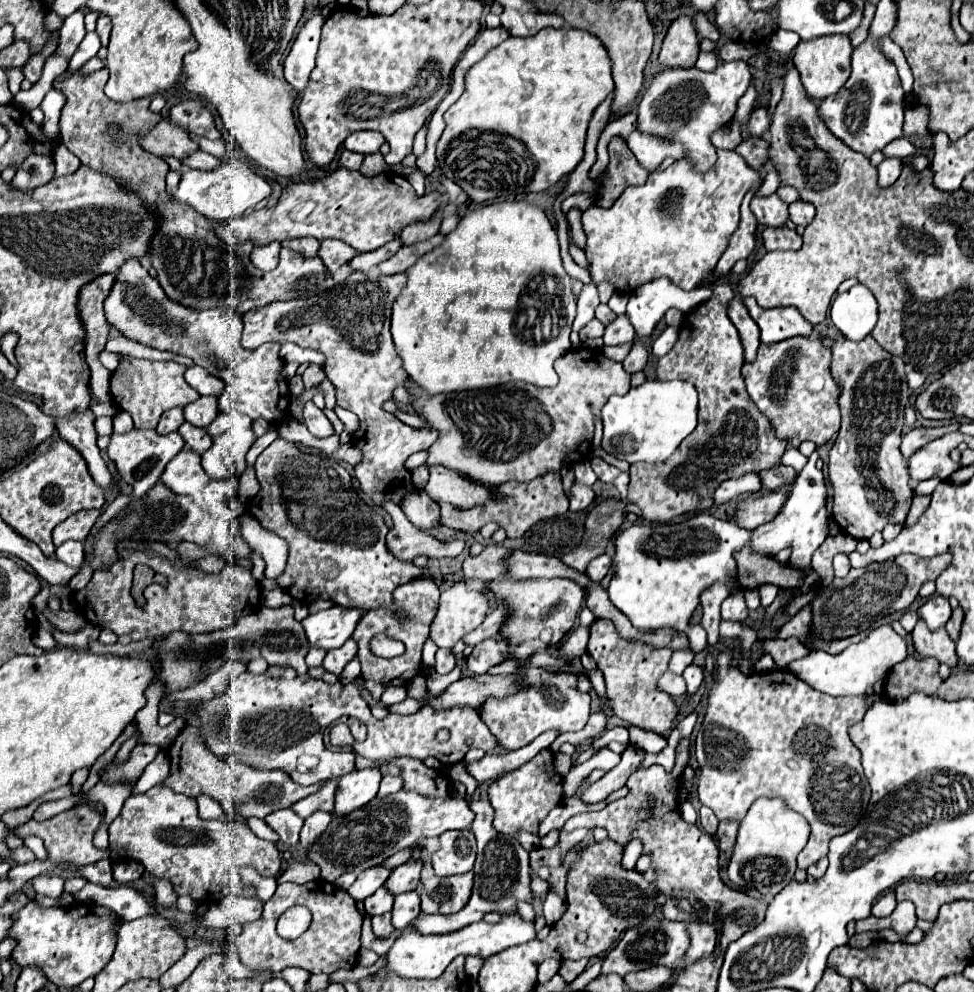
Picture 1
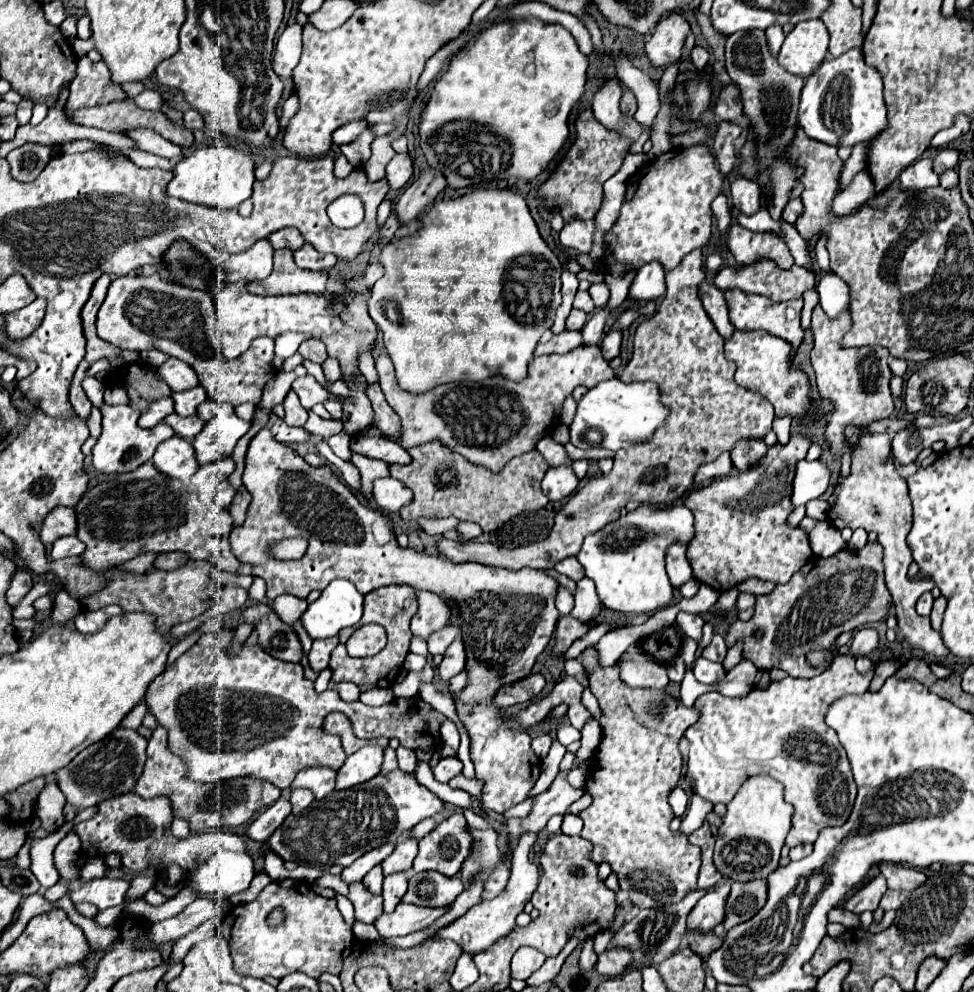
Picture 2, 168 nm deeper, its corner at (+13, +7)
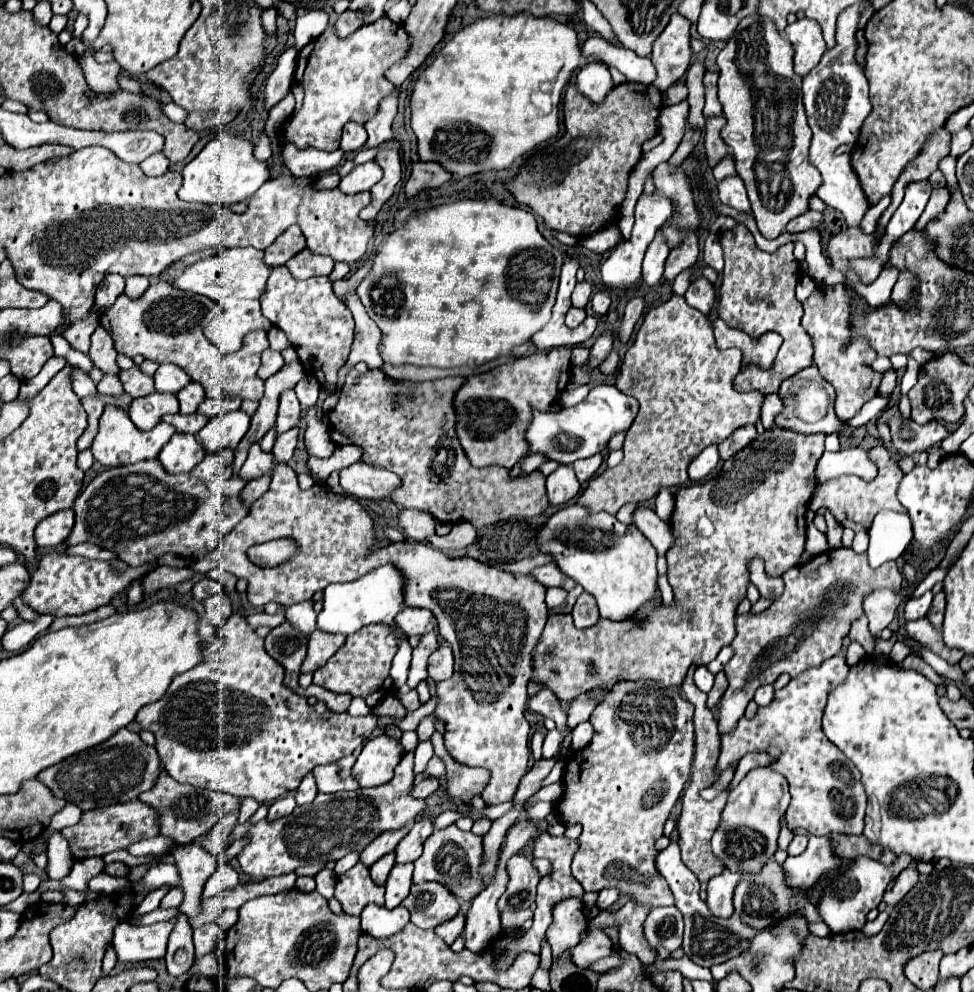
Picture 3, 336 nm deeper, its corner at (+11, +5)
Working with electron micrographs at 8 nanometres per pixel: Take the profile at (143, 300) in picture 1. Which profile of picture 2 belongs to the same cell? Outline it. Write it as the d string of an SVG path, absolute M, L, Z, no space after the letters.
M152 273L148 277L116 277L110 283L106 301L98 311L96 327L100 339L120 349L158 349L170 357L182 359L196 371L200 385L208 391L208 397L216 401L228 401L232 405L258 405L266 381L274 377L274 369L270 367L270 361L274 357L272 339L258 337L238 359L224 359L218 345L216 305L212 293L192 287L180 287L180 283L168 283L168 279L160 279L160 273Z

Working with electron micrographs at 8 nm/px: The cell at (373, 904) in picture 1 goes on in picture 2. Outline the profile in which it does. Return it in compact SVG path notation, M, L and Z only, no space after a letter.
M376 865L376 867L372 867L372 871L368 871L368 873L364 875L362 881L364 881L364 885L366 885L368 891L372 891L374 895L380 895L380 893L382 893L382 879L384 879L382 867Z

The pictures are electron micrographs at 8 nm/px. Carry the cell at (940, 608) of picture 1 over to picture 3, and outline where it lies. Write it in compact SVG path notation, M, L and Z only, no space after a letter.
M926 591L922 597L918 597L918 599L910 599L910 601L906 603L904 617L906 617L908 621L926 617L926 613L928 613L928 609L930 609L930 605L932 605L932 597L934 597L932 591Z

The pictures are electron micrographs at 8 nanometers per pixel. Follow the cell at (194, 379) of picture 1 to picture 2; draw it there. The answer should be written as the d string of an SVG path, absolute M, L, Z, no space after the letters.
M170 357L168 361L164 361L158 367L158 377L172 389L172 391L184 391L184 389L192 389L198 385L198 377L192 371L192 367L188 367L188 363Z

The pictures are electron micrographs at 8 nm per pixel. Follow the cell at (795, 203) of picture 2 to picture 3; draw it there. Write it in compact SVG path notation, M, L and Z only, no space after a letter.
M806 209L802 215L794 217L786 225L786 231L788 233L800 233L800 231L806 231L806 229L820 229L820 221L822 221L822 213Z

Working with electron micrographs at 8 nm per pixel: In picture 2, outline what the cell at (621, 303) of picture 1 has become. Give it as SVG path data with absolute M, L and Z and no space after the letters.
M596 283L596 285L592 285L590 289L588 289L588 293L592 295L592 299L594 299L594 305L596 307L602 307L602 305L606 305L608 303L608 297L610 297L610 291L608 291L608 287L604 287L606 283Z

